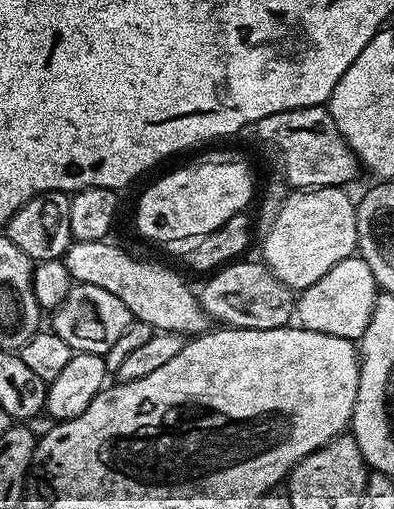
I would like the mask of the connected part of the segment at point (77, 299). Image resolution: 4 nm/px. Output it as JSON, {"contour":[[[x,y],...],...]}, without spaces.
{"contour":[[[78,283],[67,293],[63,305],[59,305],[52,312],[51,330],[75,353],[91,353],[92,355],[105,355],[119,337],[123,337],[129,328],[131,316],[127,305],[115,297],[115,293],[107,293],[107,289],[99,289],[99,285]]]}

